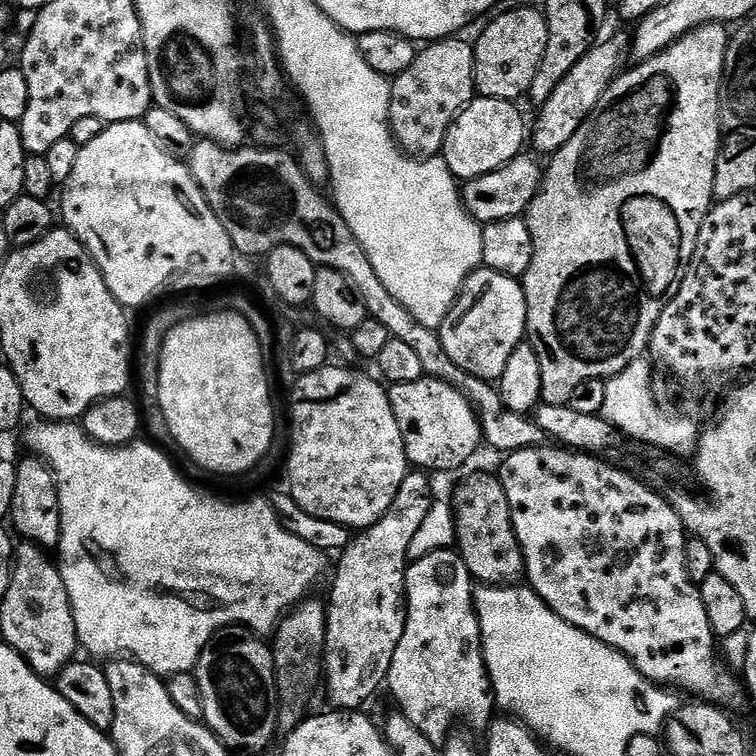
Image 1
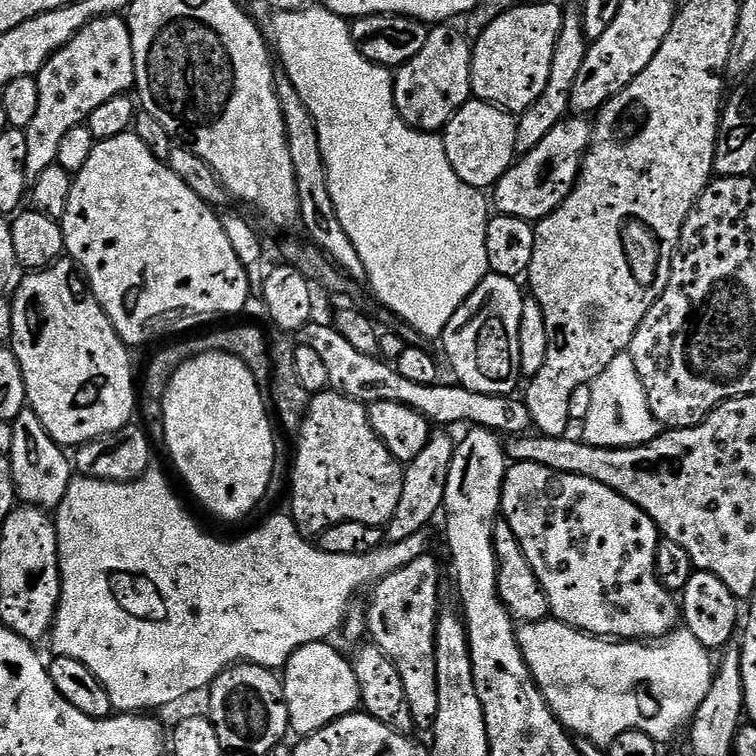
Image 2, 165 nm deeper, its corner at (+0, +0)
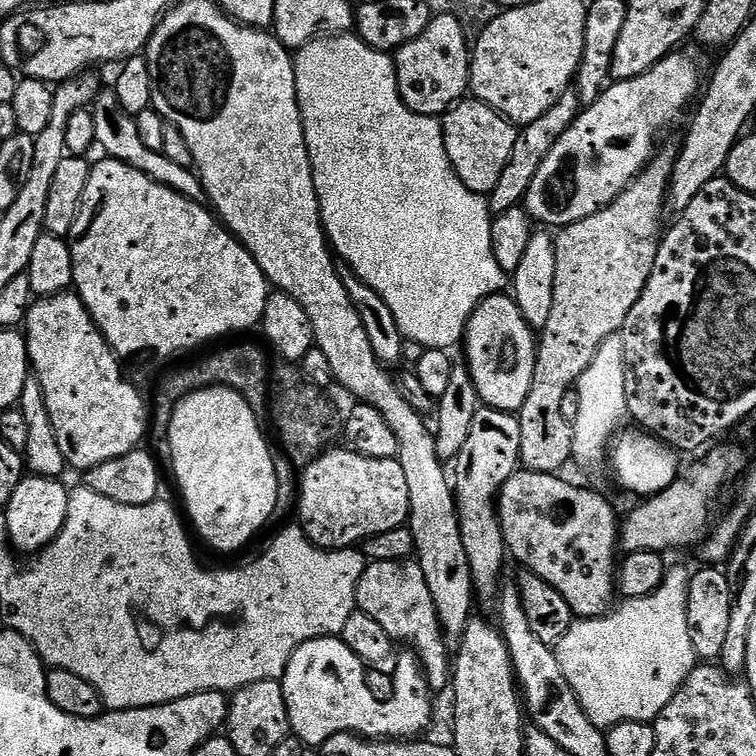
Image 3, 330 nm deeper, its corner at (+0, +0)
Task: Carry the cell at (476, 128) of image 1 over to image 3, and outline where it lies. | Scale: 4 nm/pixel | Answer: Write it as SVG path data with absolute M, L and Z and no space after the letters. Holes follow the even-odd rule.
M465 98L449 108L442 117L442 123L446 154L460 181L472 192L492 192L494 186L498 186L498 178L502 178L502 170L506 170L506 162L510 162L517 125L475 98Z

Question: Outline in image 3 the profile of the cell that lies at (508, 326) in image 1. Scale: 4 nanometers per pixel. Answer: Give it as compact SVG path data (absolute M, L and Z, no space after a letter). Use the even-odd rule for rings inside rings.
M511 295L487 296L477 306L464 329L463 348L463 359L468 361L481 401L499 412L519 413L526 402L526 394L530 394L530 382L534 382L538 336L526 318L522 318L522 310L518 310Z

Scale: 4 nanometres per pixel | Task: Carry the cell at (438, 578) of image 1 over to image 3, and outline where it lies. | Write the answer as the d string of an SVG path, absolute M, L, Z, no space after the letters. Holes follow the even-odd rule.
M411 559L369 563L356 587L356 606L370 618L382 622L382 630L397 641L409 640L424 667L429 688L434 692L439 692L443 686L445 689L448 682L448 647L434 610L434 598L430 598L430 586L426 586L426 574L422 574L419 563Z

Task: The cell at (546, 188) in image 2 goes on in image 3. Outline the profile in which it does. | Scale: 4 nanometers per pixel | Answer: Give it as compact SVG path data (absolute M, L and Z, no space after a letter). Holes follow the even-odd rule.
M684 50L663 56L649 72L638 78L609 83L604 93L581 111L570 130L566 130L566 134L562 134L562 138L554 142L554 150L546 154L546 159L542 161L534 182L530 182L530 190L524 199L523 207L527 208L528 215L537 225L559 230L590 218L590 214L598 214L598 210L621 196L640 175L640 171L651 162L658 148L656 139L659 138L660 131L670 127L684 111L689 111L701 88L700 68L696 65L695 58L687 56Z

